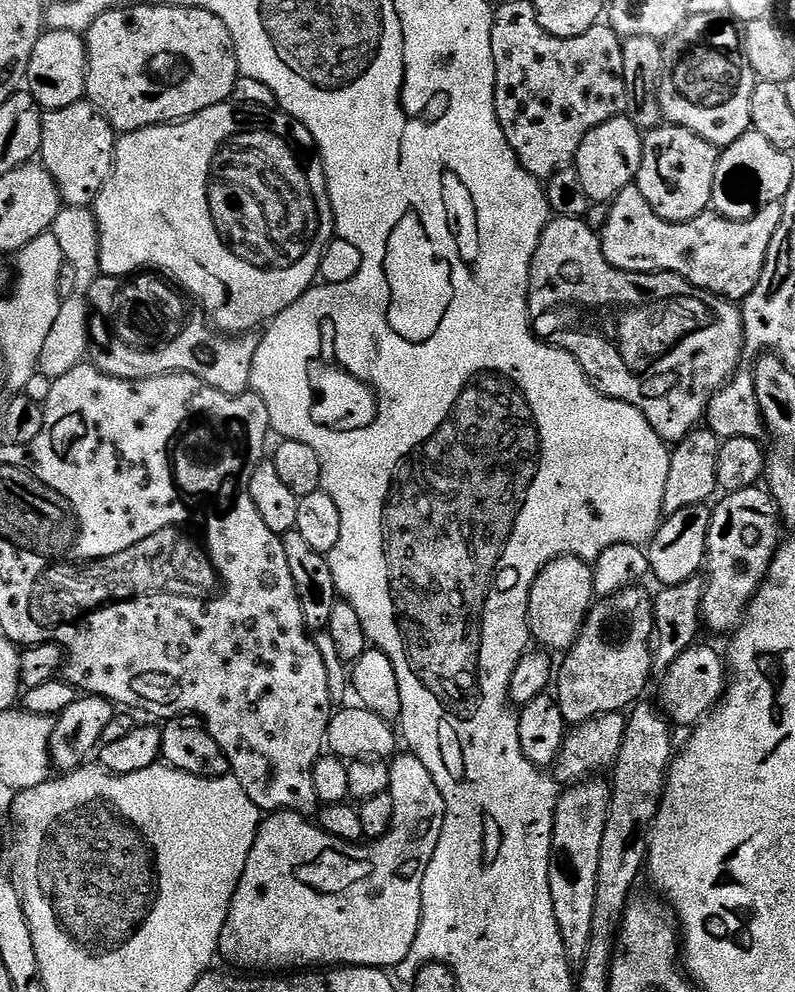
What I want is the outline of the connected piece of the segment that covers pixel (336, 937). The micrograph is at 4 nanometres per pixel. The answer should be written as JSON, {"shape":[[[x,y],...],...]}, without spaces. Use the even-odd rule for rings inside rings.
{"shape":[[[404,750],[399,753],[391,761],[388,773],[390,774],[390,782],[388,783],[389,794],[392,795],[392,801],[394,802],[394,812],[392,814],[392,824],[388,828],[388,832],[384,836],[377,836],[371,842],[349,842],[338,838],[337,836],[331,836],[329,832],[325,832],[323,828],[320,827],[319,823],[313,822],[312,824],[307,815],[298,812],[274,812],[265,815],[260,822],[260,829],[258,834],[254,838],[254,844],[250,850],[250,856],[246,858],[246,870],[242,870],[242,878],[238,882],[236,887],[236,893],[234,898],[230,902],[230,910],[228,911],[228,917],[226,922],[222,926],[222,934],[220,935],[220,947],[218,949],[219,955],[221,957],[225,956],[230,963],[233,964],[233,969],[236,970],[248,970],[244,968],[253,968],[253,973],[264,974],[267,968],[292,968],[288,970],[312,970],[317,966],[351,966],[353,968],[383,968],[385,970],[396,970],[399,969],[400,963],[406,958],[406,954],[410,954],[410,946],[414,946],[414,938],[418,934],[418,926],[420,925],[420,919],[422,918],[422,882],[424,881],[424,875],[426,870],[430,866],[430,858],[434,858],[434,850],[438,846],[438,838],[442,834],[442,826],[444,825],[444,799],[442,794],[438,790],[438,786],[434,786],[434,778],[430,778],[430,770],[426,770],[426,766],[422,766],[422,762],[416,756],[412,755],[411,752]]]}

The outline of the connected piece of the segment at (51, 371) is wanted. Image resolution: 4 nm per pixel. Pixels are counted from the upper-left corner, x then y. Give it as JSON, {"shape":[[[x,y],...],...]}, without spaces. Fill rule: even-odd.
{"shape":[[[61,207],[58,218],[54,218],[51,226],[54,238],[58,238],[58,246],[62,246],[62,254],[66,263],[74,266],[74,275],[78,278],[77,294],[66,301],[63,301],[58,310],[58,319],[54,321],[50,335],[42,345],[42,358],[38,369],[46,378],[52,381],[62,378],[62,374],[70,374],[74,366],[85,363],[90,352],[88,342],[88,317],[90,315],[90,304],[83,296],[88,292],[95,282],[96,276],[101,275],[100,271],[100,232],[96,228],[95,215],[88,208]]]}

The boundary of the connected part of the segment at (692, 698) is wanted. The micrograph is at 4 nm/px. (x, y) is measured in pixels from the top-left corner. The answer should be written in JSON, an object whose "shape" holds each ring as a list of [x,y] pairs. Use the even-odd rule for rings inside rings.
{"shape":[[[697,642],[687,648],[663,673],[664,681],[660,684],[659,707],[673,725],[681,724],[685,730],[700,723],[720,702],[725,687],[730,679],[726,660],[703,642]]]}

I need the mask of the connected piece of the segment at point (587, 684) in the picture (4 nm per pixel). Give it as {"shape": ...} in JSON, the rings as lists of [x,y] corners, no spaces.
{"shape":[[[640,586],[623,588],[612,596],[597,599],[589,608],[588,616],[584,619],[576,640],[563,657],[564,665],[561,668],[559,665],[554,676],[556,704],[562,710],[565,725],[575,726],[595,716],[624,712],[631,709],[643,697],[640,695],[643,694],[654,668],[656,619],[652,609],[653,597],[647,596],[642,589]]]}

